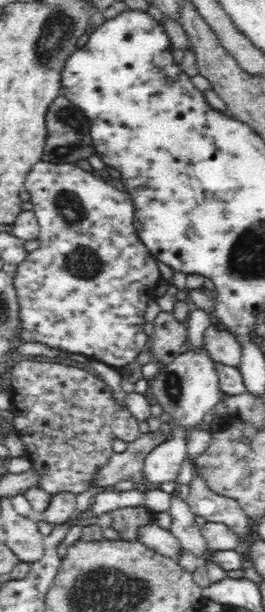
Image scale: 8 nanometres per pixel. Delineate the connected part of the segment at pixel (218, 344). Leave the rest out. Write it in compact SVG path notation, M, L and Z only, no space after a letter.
M211 324L204 332L203 341L203 346L216 363L241 363L241 344L230 331L217 329Z

